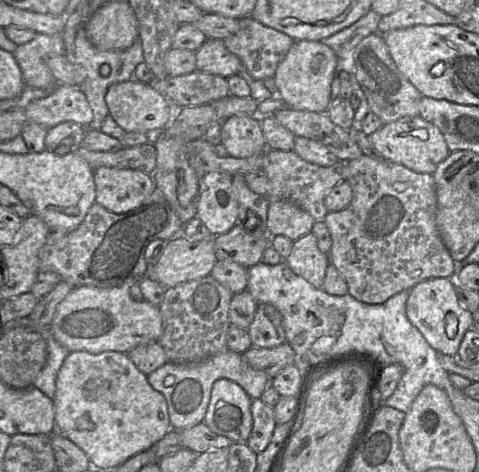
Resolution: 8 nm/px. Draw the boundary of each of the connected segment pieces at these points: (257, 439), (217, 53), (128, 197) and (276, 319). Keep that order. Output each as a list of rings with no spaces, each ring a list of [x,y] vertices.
[[[260,398],[252,399],[251,414],[253,427],[247,444],[255,453],[259,454],[269,445],[277,423],[273,408]]]
[[[207,39],[196,51],[196,70],[228,78],[243,73],[243,64],[221,39]]]
[[[113,167],[95,169],[94,184],[95,203],[115,214],[137,208],[156,189],[152,175]]]
[[[258,304],[247,331],[255,347],[273,348],[286,342],[282,316],[270,304]]]

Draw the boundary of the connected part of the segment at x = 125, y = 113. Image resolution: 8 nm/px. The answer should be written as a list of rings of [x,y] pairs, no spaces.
[[[132,78],[109,86],[105,95],[109,115],[125,132],[153,135],[162,131],[171,121],[175,109],[171,103],[148,83]]]

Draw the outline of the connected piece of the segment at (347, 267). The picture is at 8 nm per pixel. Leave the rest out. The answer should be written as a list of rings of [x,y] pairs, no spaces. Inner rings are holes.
[[[366,155],[346,162],[344,179],[353,191],[350,205],[324,218],[332,239],[329,252],[332,263],[346,281],[349,294],[367,304],[383,304],[403,290],[411,290],[418,283],[431,278],[453,278],[458,264],[452,259],[436,226],[437,194],[434,177]]]

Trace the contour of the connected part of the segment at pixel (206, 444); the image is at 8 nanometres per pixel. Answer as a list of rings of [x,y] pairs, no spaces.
[[[204,422],[180,431],[183,448],[198,454],[209,451],[228,449],[233,442],[222,435],[211,431]]]

